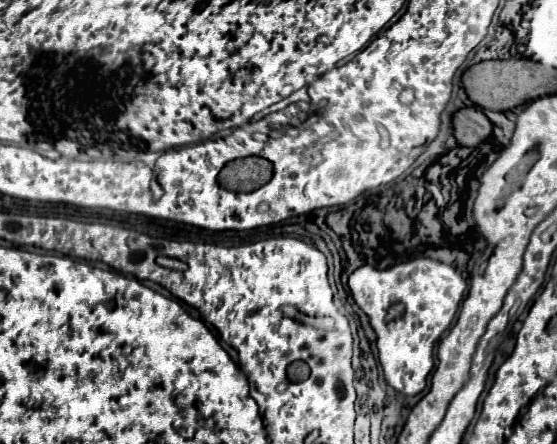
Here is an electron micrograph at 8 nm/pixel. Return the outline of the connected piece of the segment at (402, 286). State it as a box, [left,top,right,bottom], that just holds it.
[348,257,468,395]

